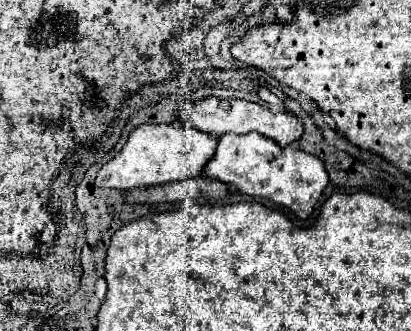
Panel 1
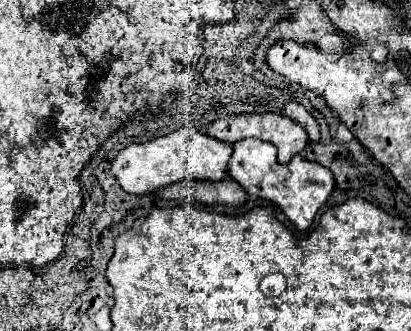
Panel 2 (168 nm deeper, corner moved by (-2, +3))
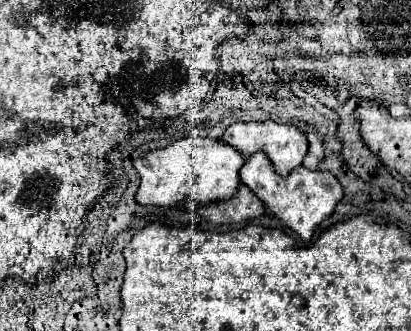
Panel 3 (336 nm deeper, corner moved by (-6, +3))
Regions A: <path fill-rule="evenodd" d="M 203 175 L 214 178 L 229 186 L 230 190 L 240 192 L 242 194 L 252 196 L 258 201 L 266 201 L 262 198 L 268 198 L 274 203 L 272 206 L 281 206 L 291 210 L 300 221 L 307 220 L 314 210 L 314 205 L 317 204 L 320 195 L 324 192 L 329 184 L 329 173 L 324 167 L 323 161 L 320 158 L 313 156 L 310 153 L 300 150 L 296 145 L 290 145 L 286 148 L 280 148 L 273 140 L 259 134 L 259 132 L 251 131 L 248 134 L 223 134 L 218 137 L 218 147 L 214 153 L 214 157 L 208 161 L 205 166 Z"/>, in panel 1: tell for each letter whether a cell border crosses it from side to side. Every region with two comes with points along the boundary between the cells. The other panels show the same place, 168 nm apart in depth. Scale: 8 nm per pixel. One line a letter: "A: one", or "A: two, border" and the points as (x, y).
A: one

